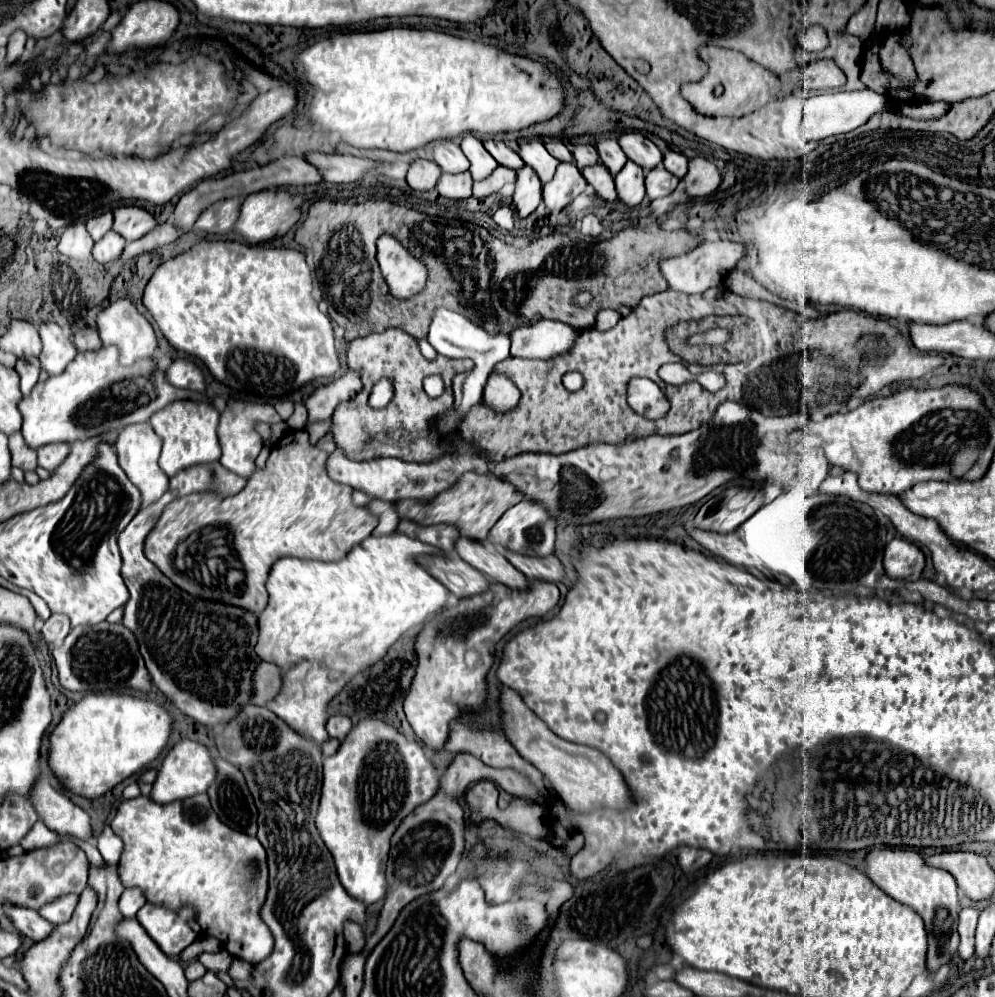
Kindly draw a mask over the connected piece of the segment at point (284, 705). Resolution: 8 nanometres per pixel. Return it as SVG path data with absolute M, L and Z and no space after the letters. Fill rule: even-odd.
M394 532L390 536L368 536L338 562L282 558L272 566L266 582L270 600L258 616L258 642L254 650L260 660L276 664L282 674L282 688L266 706L298 734L312 738L318 744L328 740L324 728L328 720L326 704L342 690L342 684L370 664L376 664L390 644L394 644L406 630L424 624L424 620L446 606L448 590L416 564L414 558L420 554L442 552L420 540Z

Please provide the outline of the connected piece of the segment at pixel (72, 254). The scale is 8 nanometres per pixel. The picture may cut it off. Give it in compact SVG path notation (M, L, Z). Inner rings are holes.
M74 224L64 230L58 250L68 258L88 260L88 258L92 258L92 246L94 246L94 240L88 234L86 224Z

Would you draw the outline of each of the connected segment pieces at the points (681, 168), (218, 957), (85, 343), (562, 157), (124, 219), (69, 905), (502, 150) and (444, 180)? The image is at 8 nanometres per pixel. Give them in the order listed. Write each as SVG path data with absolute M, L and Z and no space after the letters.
M672 150L664 154L664 162L662 164L676 178L684 178L684 174L688 172L688 158L684 154L678 154L678 152L672 152Z
M226 950L217 953L202 953L198 960L205 966L208 971L214 973L223 971L228 973L228 968L232 963L233 957Z
M82 328L82 330L78 330L78 332L74 334L74 344L76 344L76 348L82 352L82 350L100 348L100 346L102 346L102 340L100 340L96 328Z
M550 138L550 140L546 140L544 146L546 146L546 150L548 150L556 160L560 160L560 162L574 162L570 150L564 146L564 142L562 142L560 138Z
M120 206L114 210L114 230L128 242L142 238L156 226L156 218L138 206Z
M66 894L66 896L54 900L52 904L46 904L46 906L40 910L40 914L42 914L48 922L52 922L52 924L64 924L64 922L70 920L70 916L72 916L76 904L78 904L78 896Z
M484 140L484 148L492 154L492 158L500 164L500 166L506 166L506 168L512 168L512 170L518 170L524 166L522 158L510 150L504 142L496 142L496 140Z
M460 172L460 174L442 174L438 182L438 192L444 198L454 198L454 200L464 200L472 196L472 176L470 172Z

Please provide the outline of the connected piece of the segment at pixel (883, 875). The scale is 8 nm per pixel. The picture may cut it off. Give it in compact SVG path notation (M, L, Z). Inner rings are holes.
M890 846L872 847L866 856L866 876L890 894L894 900L914 908L928 932L928 970L938 970L942 964L948 964L952 954L958 948L958 894L956 880L948 870L932 868L926 864L924 856L914 848L890 848Z

